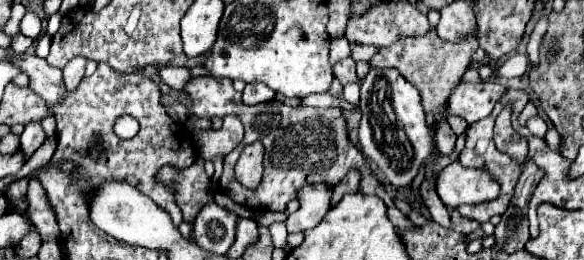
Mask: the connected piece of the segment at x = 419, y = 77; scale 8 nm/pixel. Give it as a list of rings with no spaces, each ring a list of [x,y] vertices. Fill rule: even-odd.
[[[434,27],[430,29],[428,35],[424,37],[402,37],[400,41],[396,41],[396,45],[390,47],[382,47],[376,57],[370,59],[370,65],[384,65],[384,67],[396,67],[422,95],[422,105],[426,111],[426,123],[430,127],[430,131],[434,133],[434,125],[436,125],[436,117],[446,117],[448,113],[448,99],[452,95],[452,89],[460,83],[474,51],[478,49],[478,41],[474,37],[466,37],[460,43],[446,43],[440,41],[440,37],[436,35]]]

